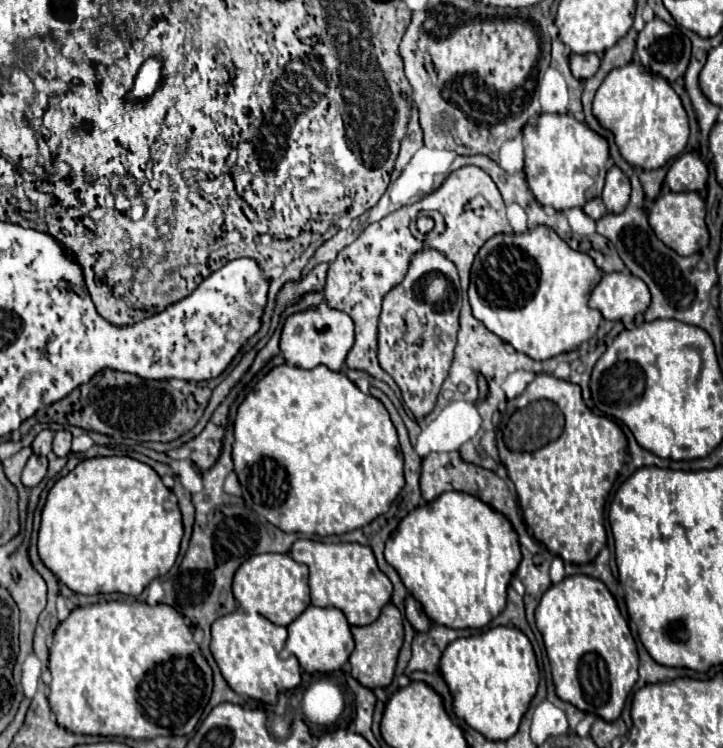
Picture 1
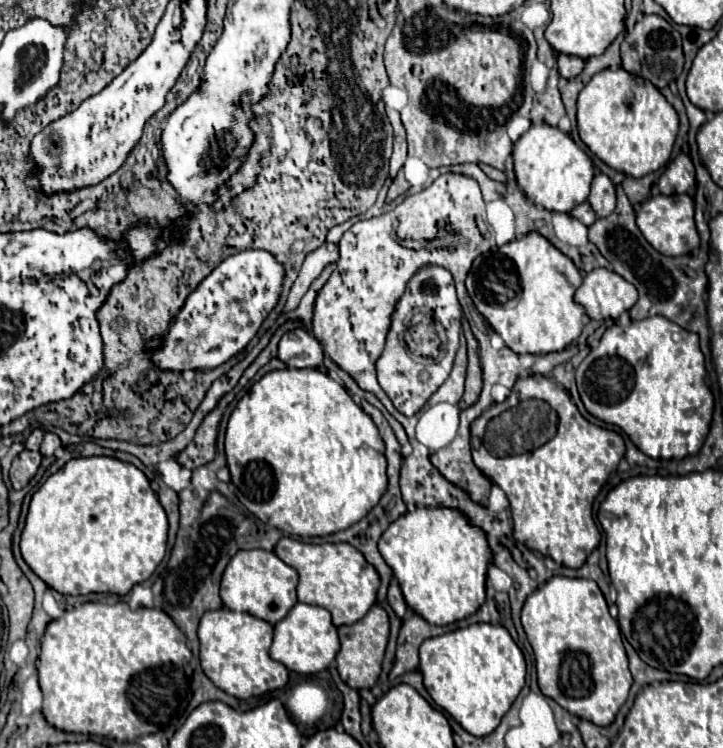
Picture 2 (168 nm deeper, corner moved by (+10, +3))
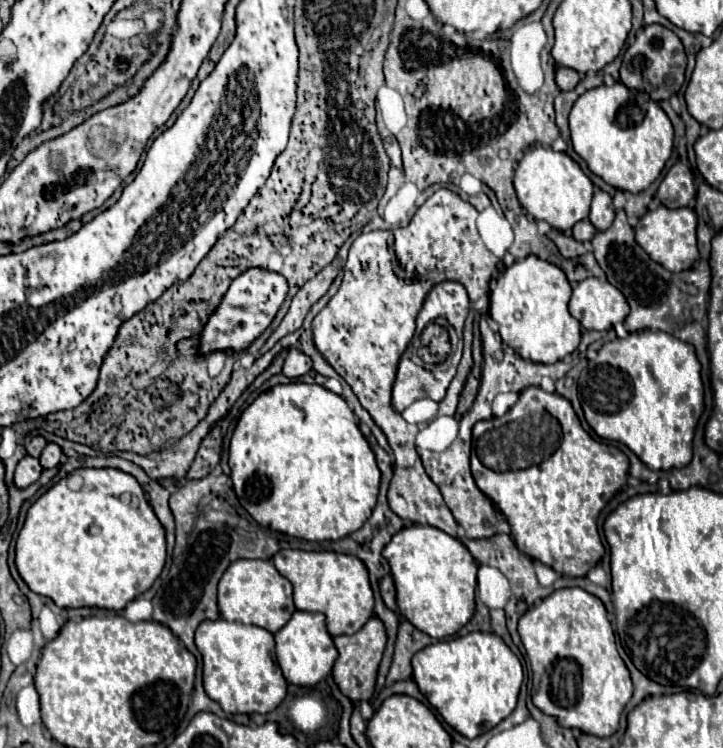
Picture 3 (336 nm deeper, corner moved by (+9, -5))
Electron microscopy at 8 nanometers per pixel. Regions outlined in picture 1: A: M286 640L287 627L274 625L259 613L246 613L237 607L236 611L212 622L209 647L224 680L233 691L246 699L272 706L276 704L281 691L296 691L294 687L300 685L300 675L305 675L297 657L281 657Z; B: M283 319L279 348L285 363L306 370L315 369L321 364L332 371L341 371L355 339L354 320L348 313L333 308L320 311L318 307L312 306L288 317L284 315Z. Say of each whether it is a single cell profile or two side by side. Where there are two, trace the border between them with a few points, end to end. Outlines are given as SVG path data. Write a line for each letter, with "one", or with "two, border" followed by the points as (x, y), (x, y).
A: one
B: one

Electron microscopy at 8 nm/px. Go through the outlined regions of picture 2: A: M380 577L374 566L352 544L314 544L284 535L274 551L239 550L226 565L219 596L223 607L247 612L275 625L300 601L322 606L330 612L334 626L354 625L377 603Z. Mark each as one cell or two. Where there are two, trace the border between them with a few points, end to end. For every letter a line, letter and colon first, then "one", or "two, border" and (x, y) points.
A: two, border (273, 553), (297, 573), (298, 581), (295, 591), (296, 597), (299, 600)

